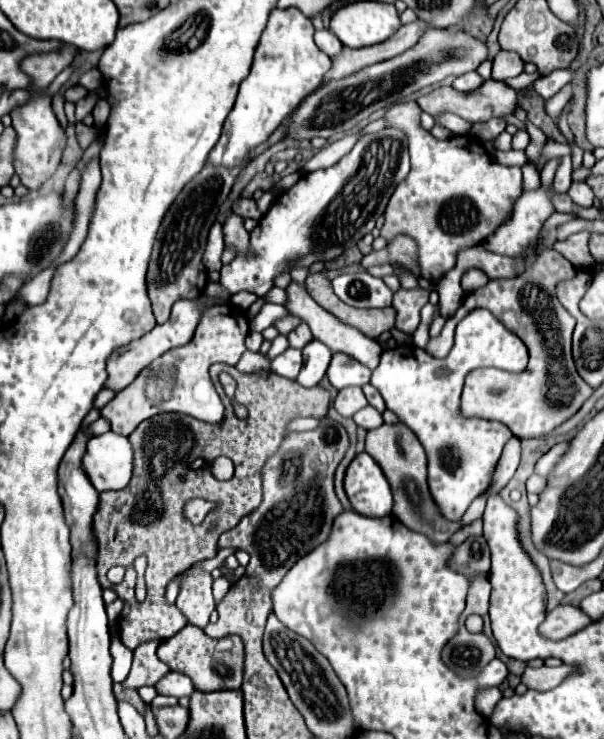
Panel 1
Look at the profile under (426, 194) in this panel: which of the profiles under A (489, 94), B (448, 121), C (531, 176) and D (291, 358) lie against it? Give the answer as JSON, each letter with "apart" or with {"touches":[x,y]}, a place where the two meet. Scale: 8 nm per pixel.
{"A":{"touches":[417,104]},"B":{"touches":[461,134]},"C":{"touches":[522,179]},"D":"apart"}

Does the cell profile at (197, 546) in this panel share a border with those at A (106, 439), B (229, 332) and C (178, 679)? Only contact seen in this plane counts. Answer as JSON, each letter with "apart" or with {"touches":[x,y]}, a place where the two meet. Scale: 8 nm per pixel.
{"A":{"touches":[131,470]},"B":{"touches":[192,415]},"C":"apart"}

